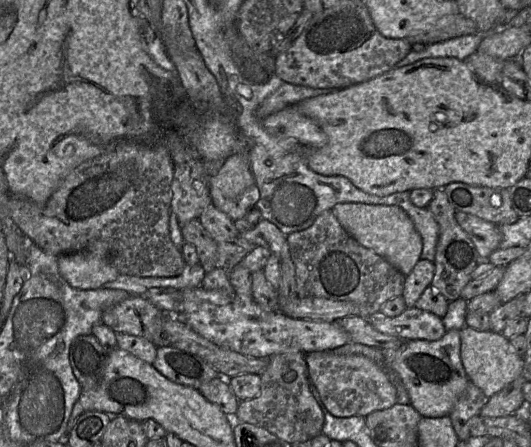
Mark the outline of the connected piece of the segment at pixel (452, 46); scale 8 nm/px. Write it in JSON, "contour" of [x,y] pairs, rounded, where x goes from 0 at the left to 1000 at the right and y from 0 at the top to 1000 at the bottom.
{"contour":[[[879,76],[832,94],[802,101],[797,112],[785,114],[787,132],[819,128],[853,128],[876,134],[883,123],[896,116],[911,78]]]}

